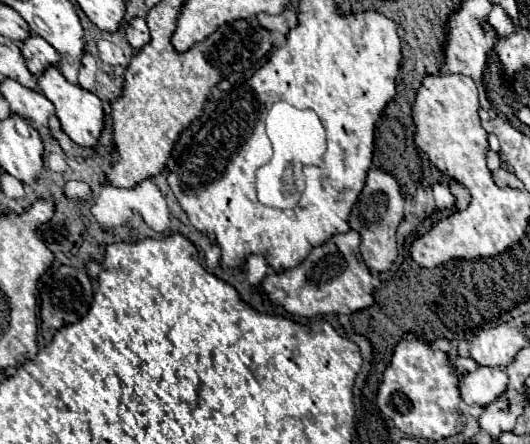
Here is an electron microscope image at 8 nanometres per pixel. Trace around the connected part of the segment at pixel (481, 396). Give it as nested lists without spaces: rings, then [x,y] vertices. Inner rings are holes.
[[[478,368],[474,372],[464,374],[462,382],[460,382],[460,396],[462,400],[472,406],[488,406],[490,402],[496,400],[496,396],[500,396],[504,392],[508,384],[508,378],[504,374],[504,370],[500,368]]]

